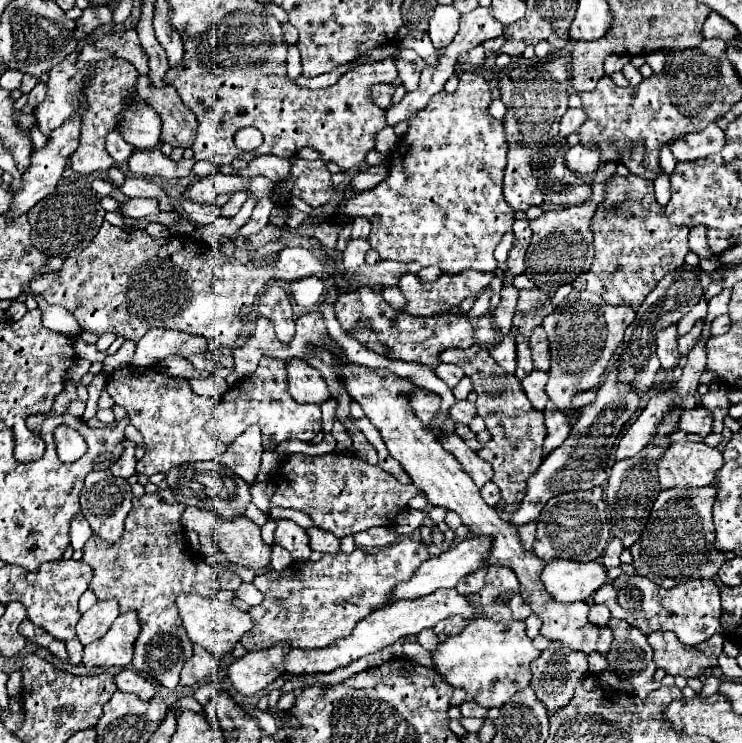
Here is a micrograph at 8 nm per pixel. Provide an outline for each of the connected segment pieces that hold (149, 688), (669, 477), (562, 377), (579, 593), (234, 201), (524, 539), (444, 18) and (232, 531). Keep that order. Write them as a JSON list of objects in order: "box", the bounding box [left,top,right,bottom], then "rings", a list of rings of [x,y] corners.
[{"box":[114,668,156,702],"rings":[[[128,668],[122,670],[122,672],[114,678],[114,682],[116,682],[116,686],[118,686],[120,692],[132,692],[132,694],[136,694],[140,700],[144,700],[144,702],[148,702],[148,700],[152,700],[152,698],[156,696],[156,690],[154,690],[152,682],[146,680],[146,678],[142,678],[142,676],[138,676],[136,672],[132,672],[132,670],[128,670]]]},{"box":[656,440,720,490],"rings":[[[682,440],[670,444],[656,464],[662,490],[674,486],[708,486],[720,466],[720,450],[710,448],[700,440]]]},{"box":[542,290,634,422],"rings":[[[572,290],[570,296],[562,300],[556,310],[542,322],[550,342],[550,380],[546,384],[546,392],[552,402],[556,402],[556,406],[568,414],[570,422],[574,418],[570,398],[576,392],[592,390],[602,382],[602,376],[608,370],[616,348],[622,346],[624,330],[632,318],[634,312],[630,306],[610,306],[598,294]]]},{"box":[540,558,608,602],"rings":[[[554,558],[546,562],[540,580],[556,600],[576,602],[590,598],[602,584],[608,582],[608,576],[598,562]]]},{"box":[222,192,246,216],"rings":[[[240,192],[240,194],[234,194],[224,206],[222,206],[222,216],[234,216],[238,210],[240,210],[240,206],[246,202],[246,192]]]},{"box":[518,520,536,550],"rings":[[[536,520],[524,526],[518,526],[518,536],[520,536],[520,544],[524,546],[524,550],[532,550],[532,544],[536,538]]]},{"box":[428,6,460,48],"rings":[[[436,6],[428,28],[428,36],[434,48],[444,48],[454,40],[458,32],[458,20],[460,14],[452,6]]]},{"box":[214,518,270,570],"rings":[[[248,518],[220,520],[220,526],[214,530],[214,542],[234,564],[254,570],[270,564],[270,546],[262,542],[260,528]]]}]

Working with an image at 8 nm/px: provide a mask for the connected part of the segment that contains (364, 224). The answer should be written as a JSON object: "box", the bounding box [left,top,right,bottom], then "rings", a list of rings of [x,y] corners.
{"box":[350,218,370,240],"rings":[[[356,218],[352,222],[352,234],[350,234],[350,238],[364,238],[366,240],[368,234],[370,234],[370,222],[364,220],[364,218]]]}

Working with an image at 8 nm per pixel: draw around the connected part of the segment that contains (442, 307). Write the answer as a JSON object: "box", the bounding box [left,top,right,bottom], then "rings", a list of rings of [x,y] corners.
{"box":[398,270,494,318],"rings":[[[464,270],[460,274],[454,274],[454,276],[442,274],[434,282],[426,282],[426,280],[422,280],[420,276],[414,276],[414,274],[404,274],[398,282],[398,288],[400,288],[402,296],[406,298],[404,310],[410,312],[412,316],[428,318],[428,316],[434,316],[434,314],[440,314],[440,312],[448,312],[452,306],[460,306],[462,300],[468,298],[468,296],[482,294],[482,290],[488,288],[492,280],[494,280],[492,272],[484,274],[484,272],[474,272],[474,270]]]}

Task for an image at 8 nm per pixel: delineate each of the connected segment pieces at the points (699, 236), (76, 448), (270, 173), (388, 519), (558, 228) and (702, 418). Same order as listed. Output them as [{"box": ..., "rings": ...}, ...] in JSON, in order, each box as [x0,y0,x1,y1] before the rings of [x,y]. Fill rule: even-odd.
[{"box":[690,226,712,258],"rings":[[[696,226],[690,230],[690,250],[696,252],[700,258],[712,258],[712,250],[706,240],[706,226]]]},{"box":[54,426,86,462],"rings":[[[58,426],[54,430],[54,442],[58,448],[58,458],[62,462],[76,462],[86,452],[84,438],[70,426]]]},{"box":[234,156,292,182],"rings":[[[258,156],[250,162],[248,168],[244,170],[234,170],[234,174],[252,174],[252,176],[266,176],[272,182],[282,182],[288,178],[292,168],[290,158],[280,158],[280,156]]]},{"box":[270,452,422,538],"rings":[[[340,452],[322,456],[296,454],[288,464],[282,462],[282,466],[278,466],[270,474],[270,480],[276,486],[270,504],[306,512],[318,528],[332,532],[336,538],[344,538],[372,526],[392,526],[396,514],[404,510],[414,496],[422,494],[422,490],[412,482],[406,486],[400,484],[378,464],[372,466],[356,454],[350,454],[348,458]]]},{"box":[524,200,594,290],"rings":[[[586,200],[576,206],[568,206],[564,210],[548,210],[540,218],[530,220],[532,226],[532,242],[528,246],[526,254],[526,270],[524,274],[540,288],[556,290],[560,284],[574,280],[580,272],[586,272],[590,268],[590,260],[594,256],[592,246],[592,232],[590,226],[584,226],[584,222],[590,222],[594,202]]]},{"box":[678,406,712,436],"rings":[[[704,406],[684,410],[680,416],[680,422],[678,422],[678,428],[688,434],[706,436],[712,432],[712,414]]]}]

